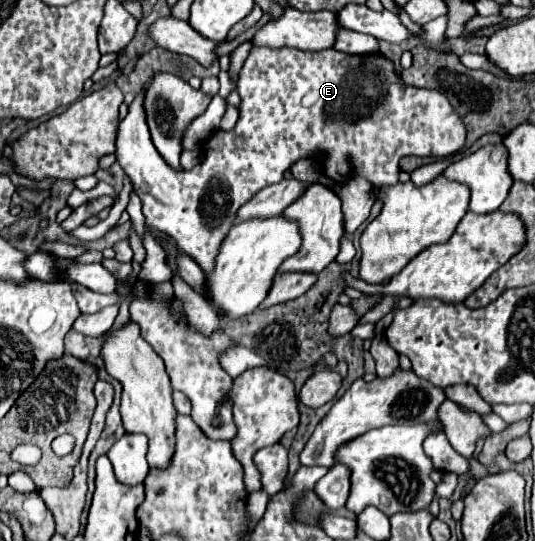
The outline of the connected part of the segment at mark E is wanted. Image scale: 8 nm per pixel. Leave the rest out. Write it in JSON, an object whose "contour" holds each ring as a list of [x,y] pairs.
{"contour":[[[253,47],[241,73],[239,73],[239,95],[241,95],[241,105],[239,105],[239,119],[237,119],[237,125],[231,129],[231,131],[221,131],[217,129],[213,135],[211,135],[211,141],[207,139],[205,143],[205,151],[203,151],[203,159],[201,163],[197,163],[191,171],[175,171],[173,167],[170,167],[164,159],[159,155],[159,151],[155,149],[153,141],[145,137],[145,113],[141,111],[143,109],[143,91],[137,95],[137,99],[131,103],[129,107],[129,113],[127,117],[121,121],[119,125],[119,131],[117,131],[117,149],[115,149],[115,155],[117,155],[117,161],[119,165],[125,169],[125,173],[129,175],[131,183],[133,183],[133,189],[135,193],[139,195],[141,203],[143,203],[143,215],[147,217],[147,225],[149,227],[157,227],[159,231],[165,231],[175,243],[177,247],[181,247],[181,251],[185,251],[187,255],[193,255],[193,259],[197,259],[197,263],[201,265],[203,271],[209,271],[209,267],[213,267],[213,255],[217,255],[217,247],[221,245],[221,239],[225,237],[225,231],[229,231],[231,227],[231,221],[233,221],[233,215],[237,213],[237,207],[241,207],[241,203],[247,203],[257,191],[261,191],[263,187],[267,185],[273,185],[273,183],[279,183],[283,179],[283,173],[293,165],[297,163],[299,159],[307,157],[307,159],[315,159],[317,155],[321,157],[321,151],[323,151],[323,171],[329,179],[333,179],[335,183],[345,183],[353,177],[363,177],[367,179],[375,189],[381,189],[381,187],[389,187],[389,185],[395,185],[399,179],[399,159],[405,157],[405,155],[417,155],[417,157],[447,157],[447,155],[453,155],[457,153],[463,143],[465,143],[465,125],[461,123],[461,117],[453,111],[449,99],[439,93],[439,91],[429,91],[429,89],[421,89],[421,87],[411,87],[411,85],[405,85],[401,81],[401,75],[395,71],[395,65],[389,57],[385,57],[383,53],[371,53],[371,55],[349,55],[349,53],[341,53],[341,51],[335,51],[335,49],[323,49],[323,51],[317,51],[317,53],[307,53],[307,51],[293,51],[293,49],[269,49],[269,47]]]}

